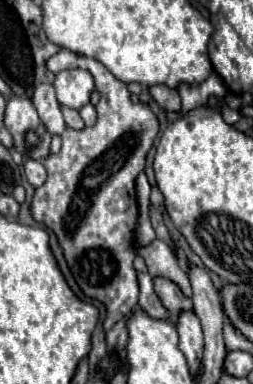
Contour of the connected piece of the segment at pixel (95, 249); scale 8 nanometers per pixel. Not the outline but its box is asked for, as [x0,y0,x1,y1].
[32,50,190,332]

